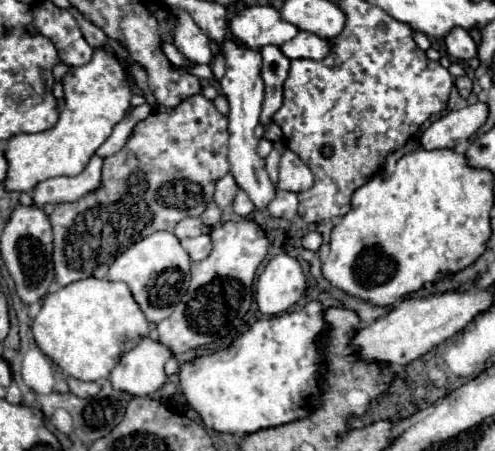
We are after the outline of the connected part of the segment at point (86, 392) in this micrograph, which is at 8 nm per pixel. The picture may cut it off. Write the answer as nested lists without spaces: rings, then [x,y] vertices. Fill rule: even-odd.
[[[69,378],[69,390],[71,394],[79,396],[79,398],[89,398],[89,396],[95,396],[99,392],[99,382],[83,382],[83,380],[77,380],[77,378]]]

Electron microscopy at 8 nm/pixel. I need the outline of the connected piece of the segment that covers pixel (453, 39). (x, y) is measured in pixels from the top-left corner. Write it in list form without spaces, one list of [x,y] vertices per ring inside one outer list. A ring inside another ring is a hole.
[[[453,28],[451,34],[445,38],[447,52],[453,60],[471,60],[477,56],[477,46],[467,30]]]

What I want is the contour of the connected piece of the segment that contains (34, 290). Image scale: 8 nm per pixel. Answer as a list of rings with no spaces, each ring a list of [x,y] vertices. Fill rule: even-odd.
[[[19,204],[11,212],[11,218],[3,230],[1,254],[7,264],[9,274],[15,280],[17,294],[21,296],[25,304],[37,302],[45,294],[49,284],[53,282],[55,268],[51,264],[51,252],[53,252],[53,232],[51,232],[49,216],[37,204],[29,204],[29,206]]]

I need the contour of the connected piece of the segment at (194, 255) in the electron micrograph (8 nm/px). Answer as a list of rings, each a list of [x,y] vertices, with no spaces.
[[[201,234],[201,236],[195,236],[195,238],[185,238],[185,240],[181,240],[181,246],[189,252],[191,260],[203,260],[211,252],[211,238],[209,238],[209,234]]]

